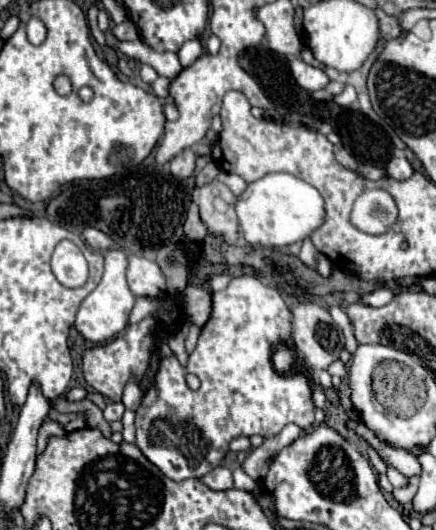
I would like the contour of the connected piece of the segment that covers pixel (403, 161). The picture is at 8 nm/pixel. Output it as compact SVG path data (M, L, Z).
M392 157L392 159L386 163L386 171L388 171L390 177L394 177L394 179L398 179L398 181L402 181L402 179L406 179L406 177L410 177L410 175L414 173L414 169L412 169L412 165L408 163L406 157L400 157L400 159Z

